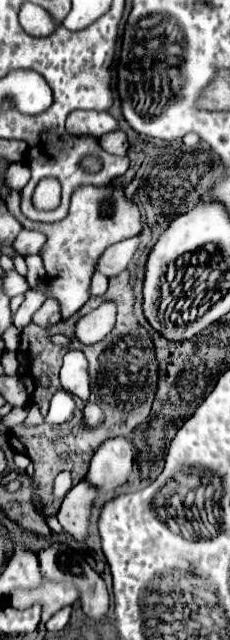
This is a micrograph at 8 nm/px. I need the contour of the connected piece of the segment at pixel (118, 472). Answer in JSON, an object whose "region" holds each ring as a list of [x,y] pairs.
{"region":[[[113,437],[101,443],[89,465],[89,481],[103,493],[105,499],[115,495],[115,489],[127,481],[133,467],[133,443],[127,437]]]}

